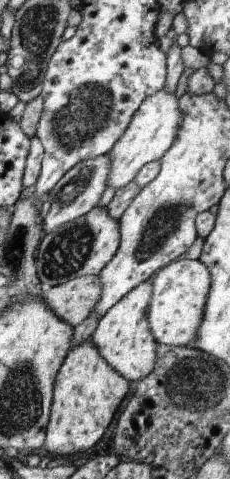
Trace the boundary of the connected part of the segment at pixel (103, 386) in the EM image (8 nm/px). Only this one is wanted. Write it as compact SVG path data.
M91 339L69 350L54 380L44 448L54 458L84 454L104 436L128 392L130 381L102 358Z

